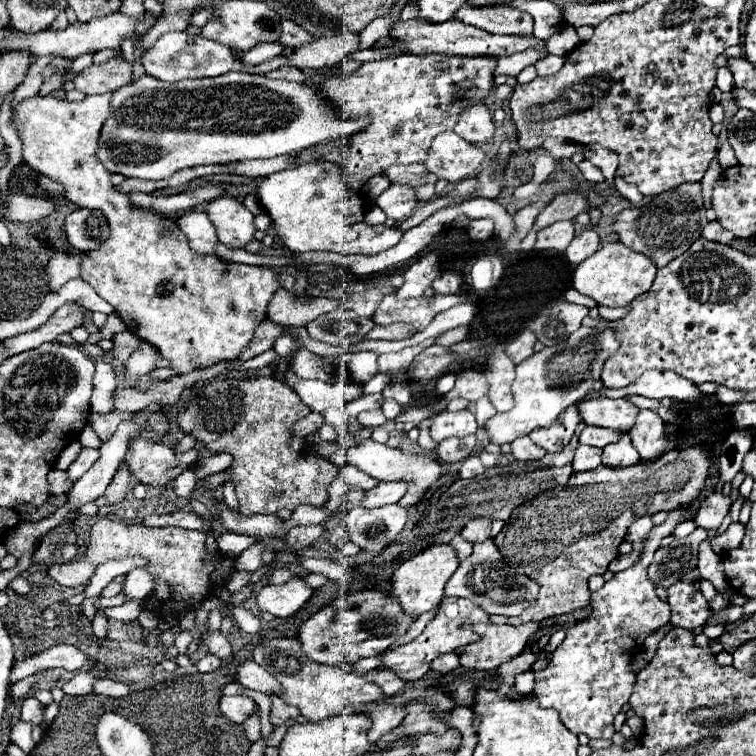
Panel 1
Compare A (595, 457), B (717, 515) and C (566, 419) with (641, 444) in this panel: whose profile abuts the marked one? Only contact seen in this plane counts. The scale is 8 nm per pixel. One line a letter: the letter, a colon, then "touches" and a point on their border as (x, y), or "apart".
A: apart
B: apart
C: apart

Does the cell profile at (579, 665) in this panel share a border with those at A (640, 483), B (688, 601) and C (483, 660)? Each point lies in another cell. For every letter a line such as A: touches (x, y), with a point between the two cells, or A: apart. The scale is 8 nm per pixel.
A: touches (675, 508)
B: touches (670, 610)
C: apart

